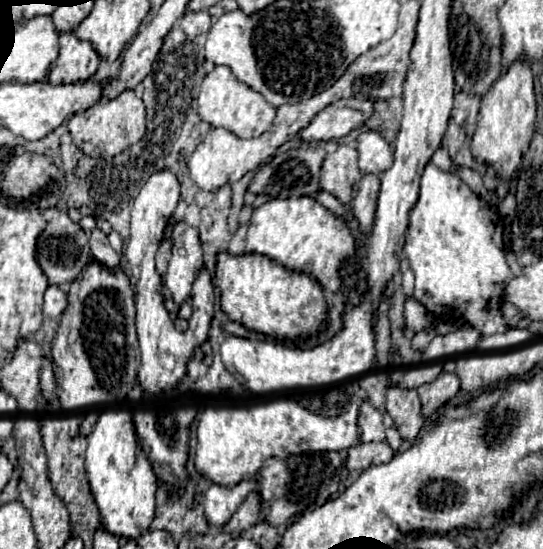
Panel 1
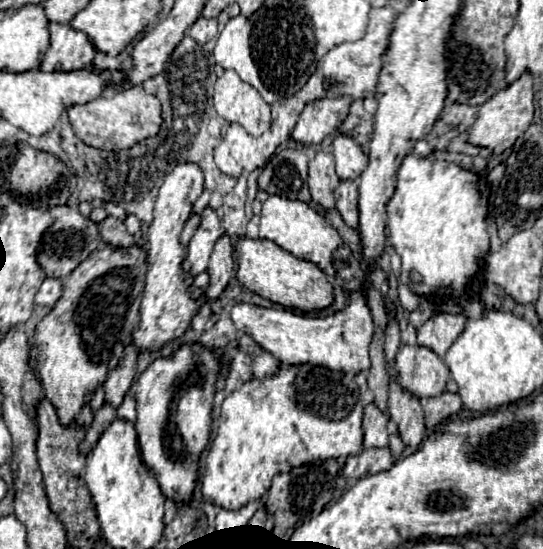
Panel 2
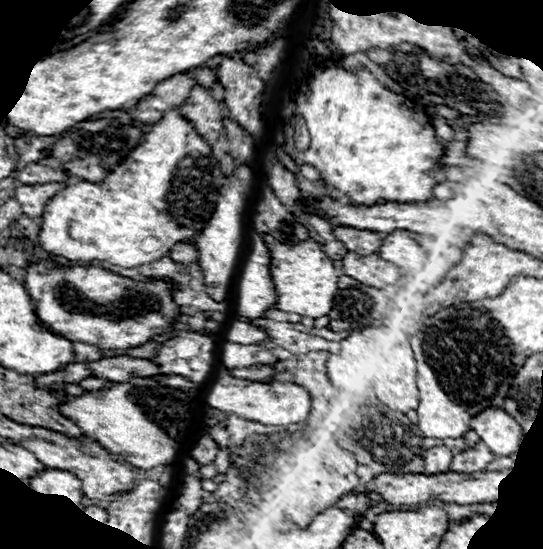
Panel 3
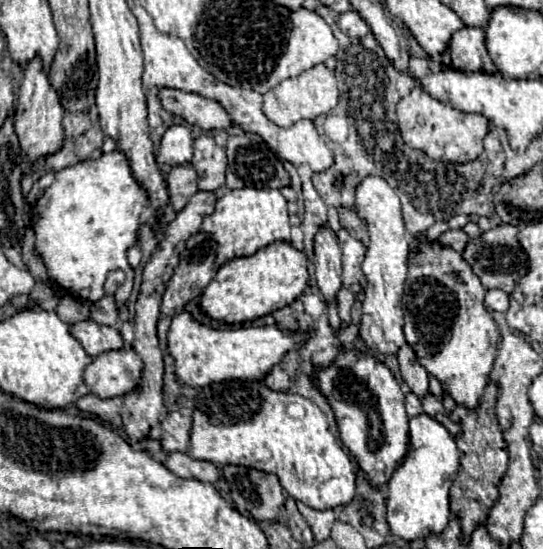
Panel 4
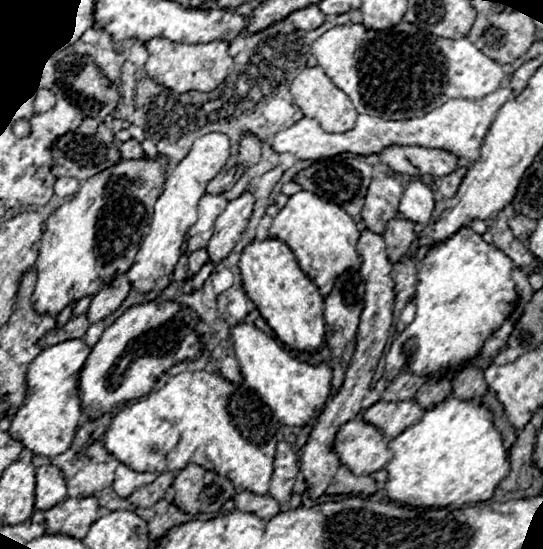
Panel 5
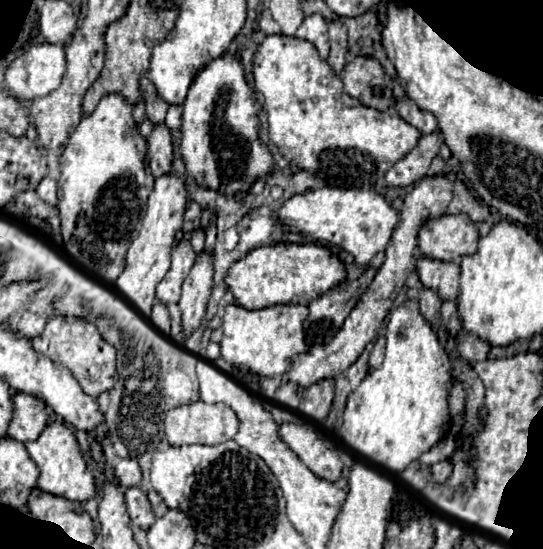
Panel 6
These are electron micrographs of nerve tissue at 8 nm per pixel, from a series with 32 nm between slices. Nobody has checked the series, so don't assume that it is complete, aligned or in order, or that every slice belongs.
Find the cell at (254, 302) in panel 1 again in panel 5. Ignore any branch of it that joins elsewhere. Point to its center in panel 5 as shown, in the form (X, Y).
(289, 304)

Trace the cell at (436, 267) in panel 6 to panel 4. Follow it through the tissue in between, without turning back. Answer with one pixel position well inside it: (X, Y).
(96, 339)

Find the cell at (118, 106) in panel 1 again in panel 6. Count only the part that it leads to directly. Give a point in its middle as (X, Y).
(77, 343)

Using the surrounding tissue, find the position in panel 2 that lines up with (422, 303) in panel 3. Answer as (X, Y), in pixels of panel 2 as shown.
(298, 104)

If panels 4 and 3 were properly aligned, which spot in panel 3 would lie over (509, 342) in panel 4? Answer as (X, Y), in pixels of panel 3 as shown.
(124, 475)

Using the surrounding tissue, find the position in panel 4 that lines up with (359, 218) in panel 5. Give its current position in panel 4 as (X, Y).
(223, 185)

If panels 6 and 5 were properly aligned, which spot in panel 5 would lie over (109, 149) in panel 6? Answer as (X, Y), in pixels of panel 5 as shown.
(76, 259)

